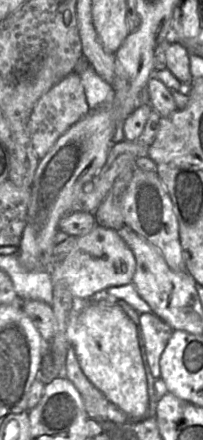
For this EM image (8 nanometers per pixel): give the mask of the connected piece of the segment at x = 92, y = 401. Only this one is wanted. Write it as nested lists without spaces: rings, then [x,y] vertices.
[[[69,347],[65,363],[65,377],[69,379],[80,393],[88,417],[97,422],[112,421],[115,423],[137,422],[110,402],[82,372],[75,350]]]

